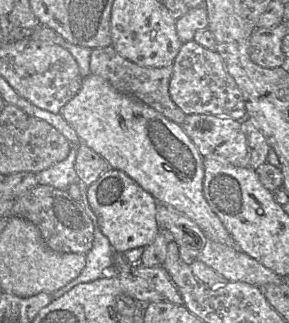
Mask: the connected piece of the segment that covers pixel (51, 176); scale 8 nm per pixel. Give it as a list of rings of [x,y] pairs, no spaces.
[[[71,146],[67,158],[58,162],[46,170],[36,173],[38,184],[50,185],[57,189],[67,190],[71,184],[76,183],[82,193],[88,194],[88,186],[82,182],[76,174],[75,162],[77,158],[77,147]]]

